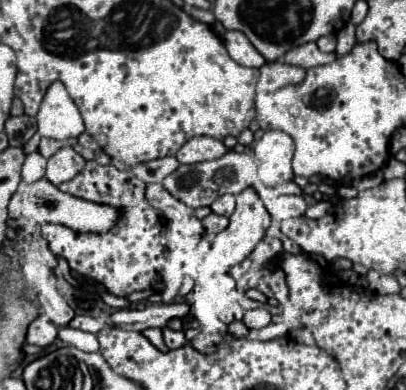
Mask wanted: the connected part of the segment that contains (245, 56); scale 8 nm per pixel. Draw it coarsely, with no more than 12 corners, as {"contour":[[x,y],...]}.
{"contour":[[241,31],[223,37],[229,55],[243,67],[263,67],[265,57]]}

